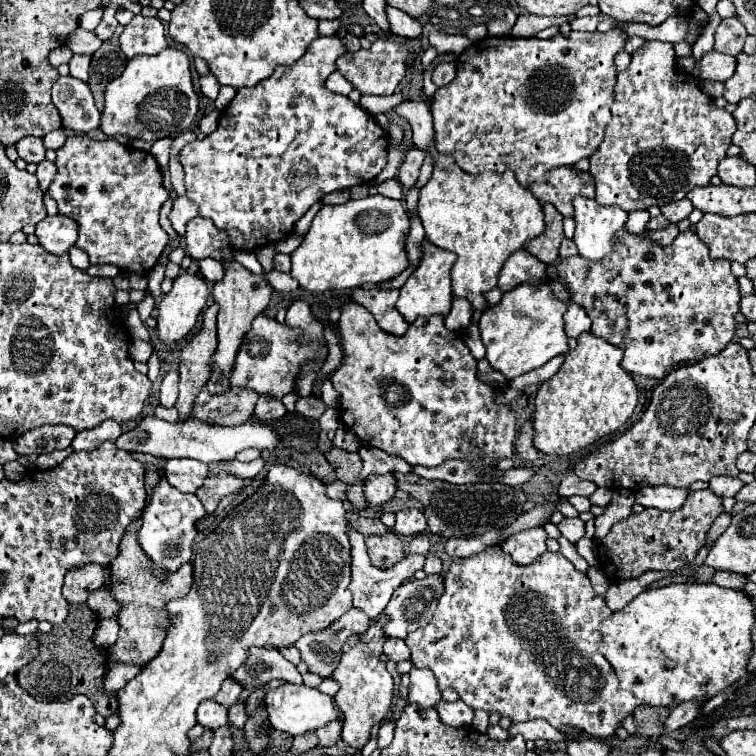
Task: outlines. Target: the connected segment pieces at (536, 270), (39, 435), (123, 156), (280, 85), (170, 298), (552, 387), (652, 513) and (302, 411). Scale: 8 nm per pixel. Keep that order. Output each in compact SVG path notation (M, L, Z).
M525 249L513 253L499 273L501 291L511 291L521 283L539 285L543 281L547 281L547 265L535 255L529 255L529 251Z
M43 425L37 429L31 429L19 437L13 439L13 449L19 455L31 455L31 453L53 453L57 449L65 449L71 445L75 437L75 429L67 425Z
M87 135L67 137L65 145L57 149L57 179L49 187L49 195L57 201L59 213L79 223L77 247L89 255L91 265L113 263L125 273L147 275L157 263L163 247L167 245L167 233L159 225L159 209L167 201L169 193L161 183L161 169L155 157L147 151L131 149L115 139L95 141Z
M315 39L297 67L277 67L277 71L257 83L257 87L239 89L223 109L219 127L209 137L195 139L181 149L179 161L185 169L187 197L197 205L201 217L215 221L221 231L229 233L235 249L255 251L257 247L285 239L297 219L323 195L369 183L383 171L389 147L387 131L381 131L375 117L371 113L367 115L349 97L331 93L325 87L325 79L335 71L335 59L341 53L345 53L341 39Z
M179 275L173 289L159 303L157 337L163 345L175 345L185 339L205 307L209 287L199 275Z
M589 333L577 337L577 347L565 355L561 369L539 385L535 397L533 429L535 447L549 455L575 453L603 435L615 433L637 405L637 385L621 367L623 351Z
M711 489L689 493L685 503L675 511L643 509L641 513L631 513L629 519L615 523L607 537L601 541L597 549L599 567L603 567L609 581L635 579L645 571L683 569L695 559L697 549L705 543L707 531L721 513L721 497L717 497Z
M309 395L309 397L299 397L297 403L295 403L295 411L303 417L309 417L309 419L317 419L323 411L325 411L325 403L315 397L315 395Z

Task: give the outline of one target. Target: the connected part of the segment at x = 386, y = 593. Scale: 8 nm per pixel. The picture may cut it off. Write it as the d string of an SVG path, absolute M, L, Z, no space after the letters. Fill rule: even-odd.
M355 529L349 531L349 541L351 541L351 559L353 559L353 565L351 565L351 585L349 585L349 591L353 593L353 607L359 607L367 613L367 617L375 619L389 603L393 591L407 579L413 577L413 573L417 569L423 567L423 561L425 561L425 555L407 555L403 561L397 563L397 567L391 567L391 569L377 569L371 565L369 557L367 557L367 547L363 543L363 535L357 533Z

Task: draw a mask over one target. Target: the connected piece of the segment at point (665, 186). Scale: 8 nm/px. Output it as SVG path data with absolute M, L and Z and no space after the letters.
M647 41L645 47L641 47L641 51L633 53L631 57L631 65L617 75L617 95L615 95L615 101L613 101L613 119L605 131L605 139L601 143L601 147L593 153L593 157L589 157L591 161L591 167L589 167L589 173L591 177L595 179L595 187L597 187L597 195L595 195L595 201L599 205L617 205L621 207L623 211L631 213L631 211L639 211L639 209L649 209L651 205L665 205L665 203L673 203L673 201L679 201L683 197L687 197L687 193L697 187L697 185L707 185L711 181L713 175L717 175L717 165L727 157L727 147L731 145L731 137L735 133L735 119L731 113L727 113L725 109L719 109L711 97L707 97L705 93L701 93L701 89L697 87L697 81L695 77L687 75L683 69L677 67L675 63L675 45L673 43L663 43L663 41Z

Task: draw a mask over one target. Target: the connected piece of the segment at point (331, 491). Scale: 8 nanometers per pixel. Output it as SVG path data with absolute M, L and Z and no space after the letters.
M333 481L333 483L329 483L327 485L327 495L333 499L343 499L343 501L347 501L347 495L345 495L345 483L341 483L341 481Z

